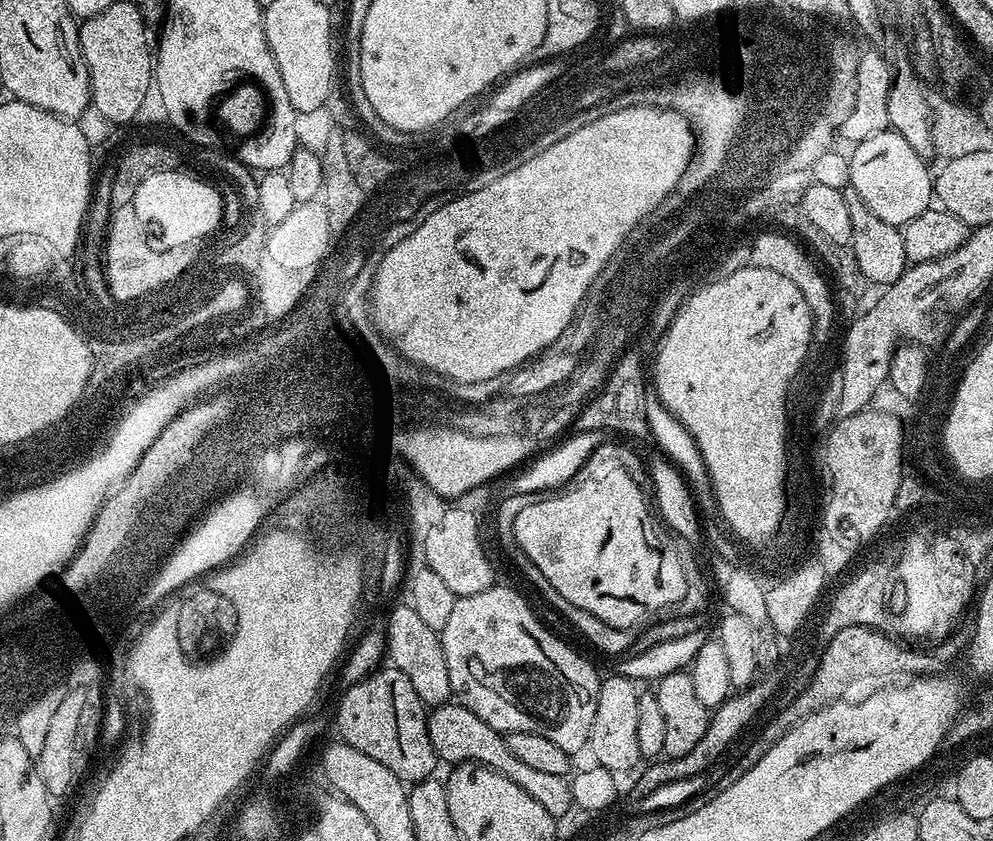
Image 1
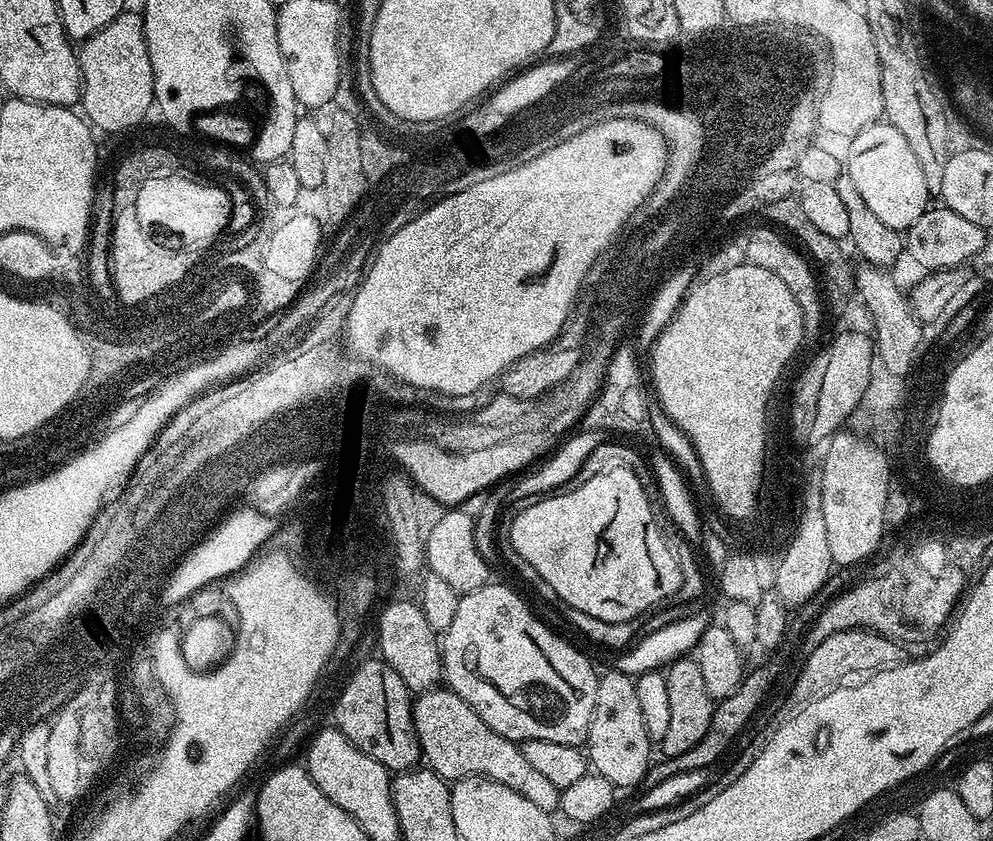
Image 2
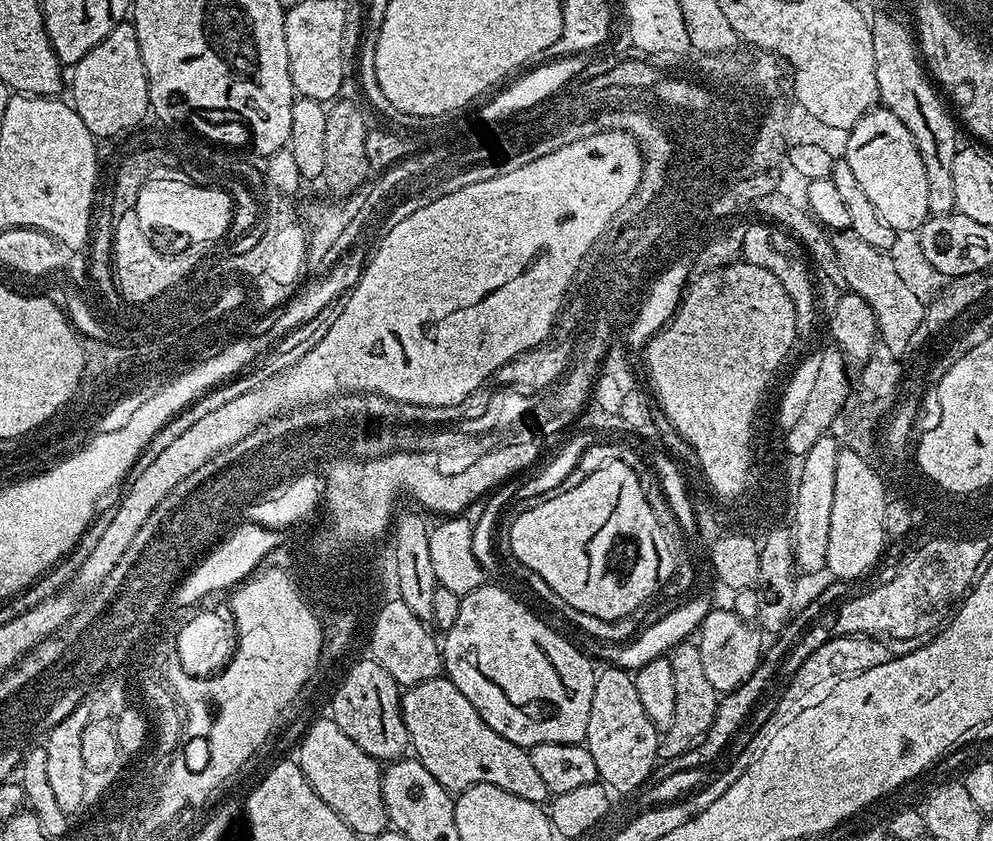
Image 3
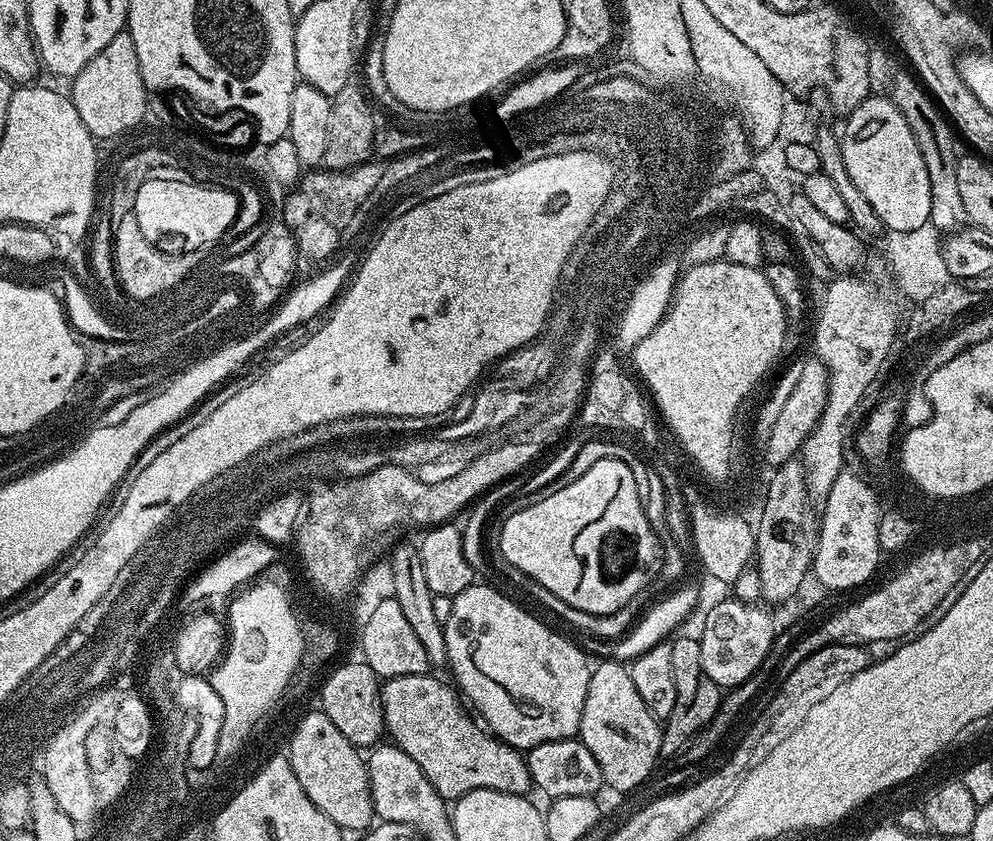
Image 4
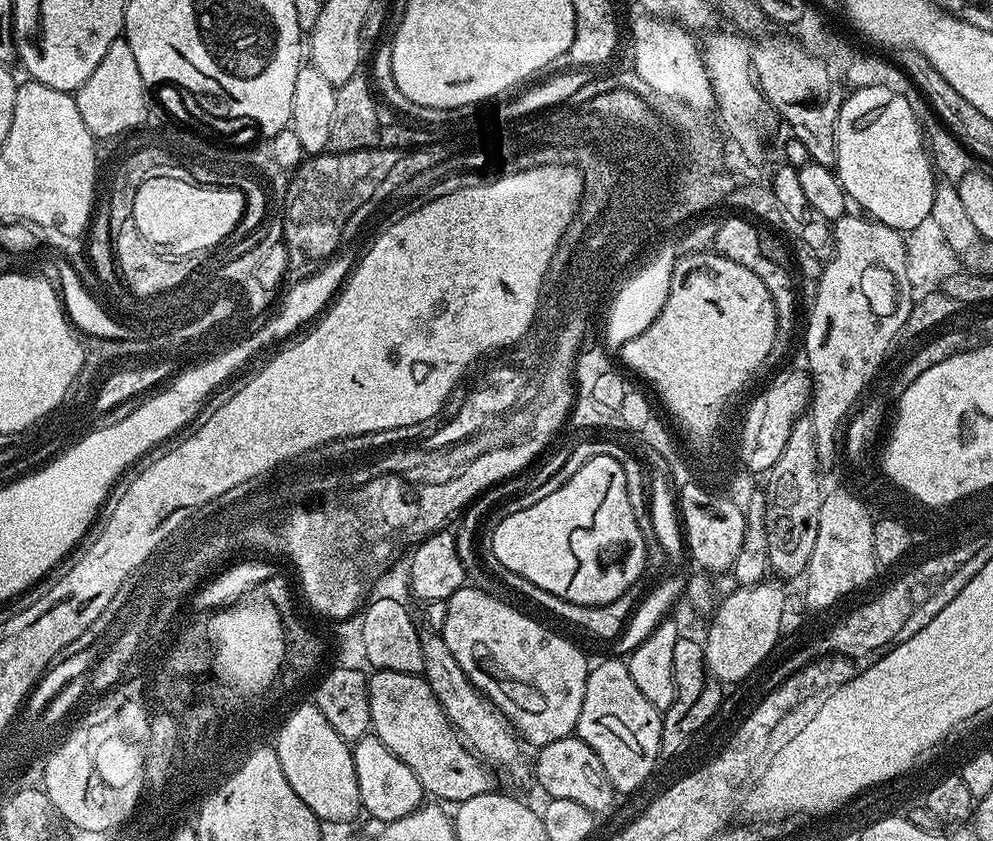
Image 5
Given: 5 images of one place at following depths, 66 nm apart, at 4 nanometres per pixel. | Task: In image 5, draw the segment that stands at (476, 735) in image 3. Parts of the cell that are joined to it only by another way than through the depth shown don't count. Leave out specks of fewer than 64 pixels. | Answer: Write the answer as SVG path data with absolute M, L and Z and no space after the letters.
M373 671L368 676L368 719L371 731L386 746L386 750L402 758L402 762L406 762L406 766L414 770L414 775L418 778L418 782L422 782L429 797L452 806L459 806L462 801L474 798L483 792L493 791L497 787L495 780L497 777L493 769L460 739L459 732L450 722L450 718L446 718L438 698L434 696L434 690L430 690L423 675L411 672Z

